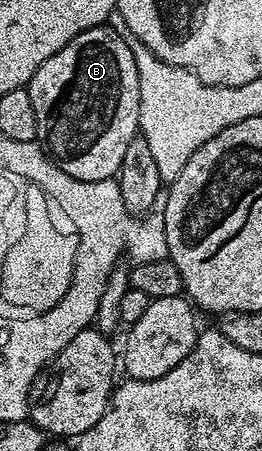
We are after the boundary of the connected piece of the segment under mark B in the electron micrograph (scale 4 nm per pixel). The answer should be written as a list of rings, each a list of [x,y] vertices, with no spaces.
[[[106,24],[81,31],[57,55],[45,59],[25,86],[37,114],[37,141],[65,175],[82,181],[110,181],[125,159],[125,150],[139,133],[139,80],[133,51]]]

